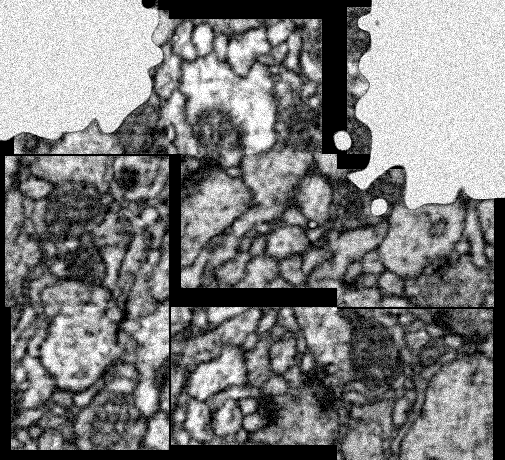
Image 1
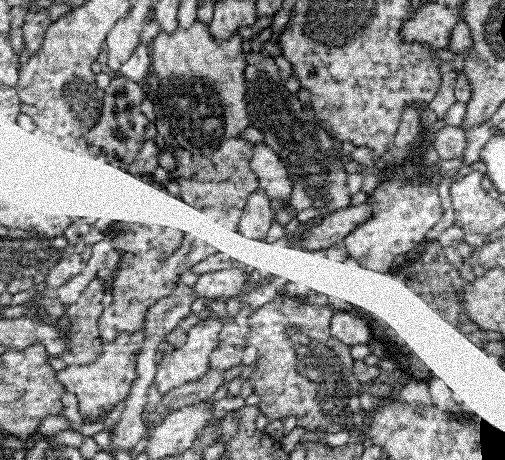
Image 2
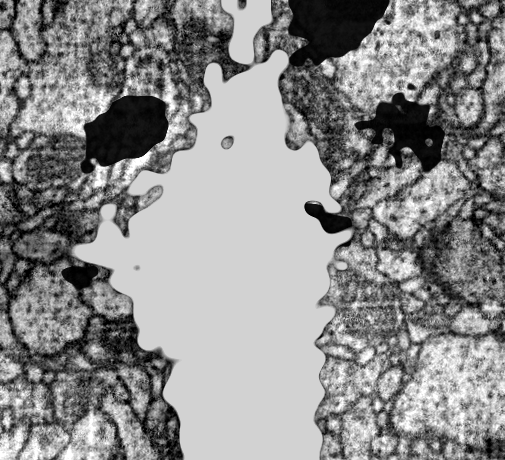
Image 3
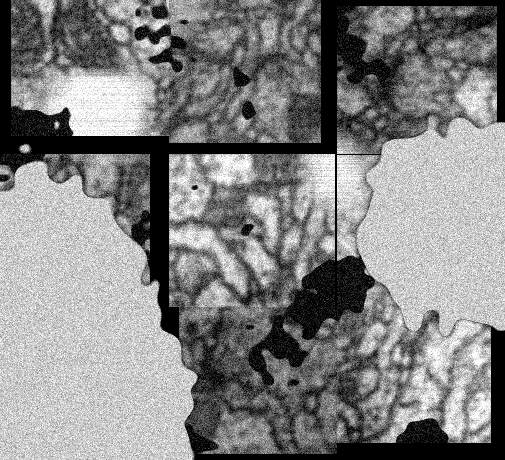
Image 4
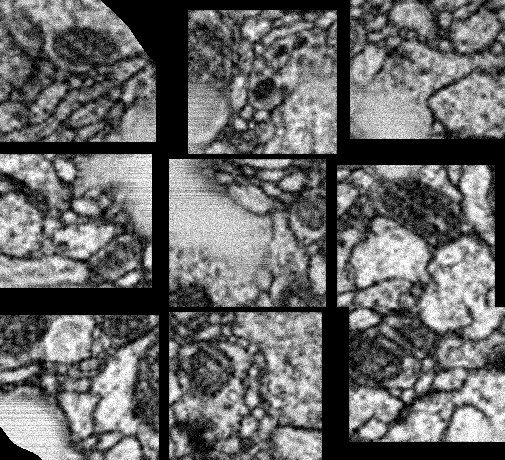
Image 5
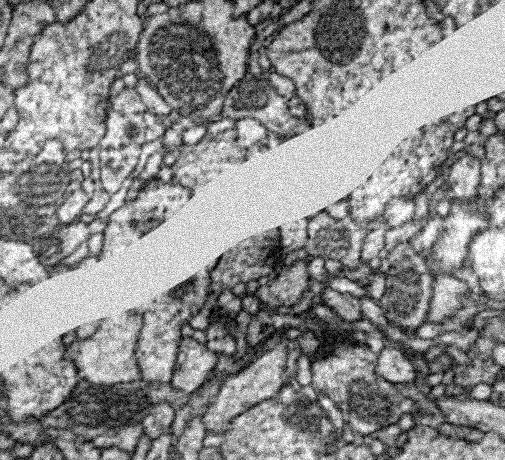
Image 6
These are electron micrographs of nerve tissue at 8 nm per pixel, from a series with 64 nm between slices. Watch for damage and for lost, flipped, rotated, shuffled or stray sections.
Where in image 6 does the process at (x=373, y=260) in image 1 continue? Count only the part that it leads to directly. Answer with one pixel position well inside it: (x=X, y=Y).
(x=347, y=306)

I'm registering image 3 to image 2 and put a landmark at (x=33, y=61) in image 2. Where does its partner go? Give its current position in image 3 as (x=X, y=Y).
(x=58, y=32)

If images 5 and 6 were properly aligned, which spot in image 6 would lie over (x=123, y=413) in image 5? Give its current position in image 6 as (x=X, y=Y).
(x=206, y=26)

